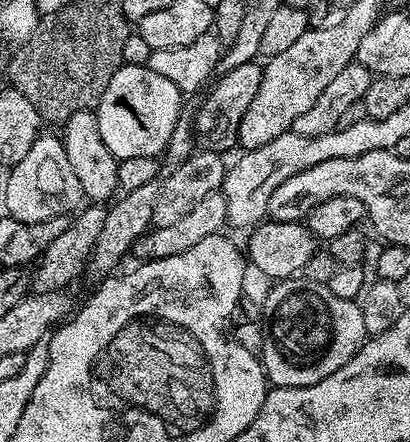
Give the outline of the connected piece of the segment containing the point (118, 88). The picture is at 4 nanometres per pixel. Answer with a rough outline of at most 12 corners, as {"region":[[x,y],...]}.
{"region":[[123,65],[94,111],[118,160],[156,158],[180,122],[180,89]]}

